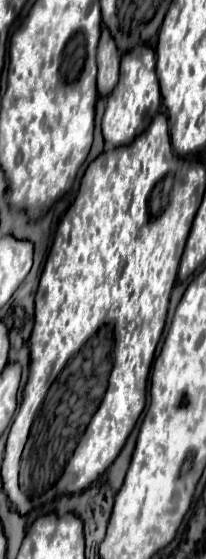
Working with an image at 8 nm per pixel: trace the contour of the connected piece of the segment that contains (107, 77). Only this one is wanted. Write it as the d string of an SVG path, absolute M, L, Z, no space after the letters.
M102 26L102 32L100 32L96 62L98 62L98 94L108 96L118 82L120 52L114 44L114 38L108 34L106 26Z

